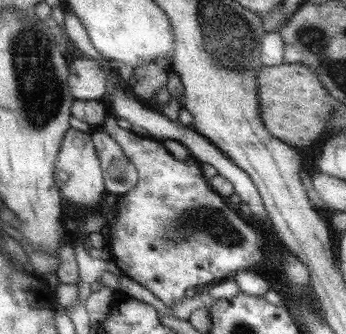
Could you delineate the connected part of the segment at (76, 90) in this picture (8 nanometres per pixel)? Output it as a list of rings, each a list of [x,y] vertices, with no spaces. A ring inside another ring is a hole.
[[[89,57],[74,58],[68,62],[69,94],[74,99],[103,100],[106,97],[106,80],[101,65]]]

